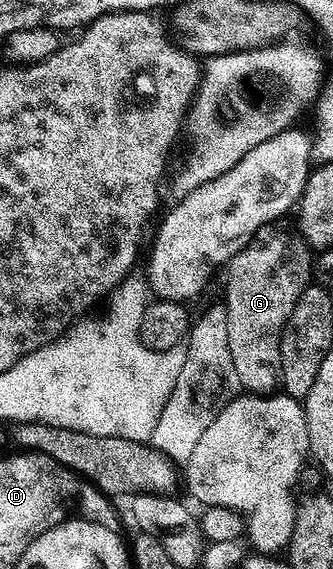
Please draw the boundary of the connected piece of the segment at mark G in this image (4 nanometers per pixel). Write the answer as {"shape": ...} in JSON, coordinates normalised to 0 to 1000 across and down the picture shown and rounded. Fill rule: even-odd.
{"shape":[[[811,395],[778,402],[760,422],[688,457],[673,478],[670,531],[682,543],[682,613],[694,613],[697,641],[706,643],[724,680],[757,692],[805,692],[835,678],[847,645],[844,587],[859,564],[874,557],[874,543],[886,543],[898,529],[898,515],[931,503],[946,483],[943,443],[877,397],[844,397],[856,395]]]}

